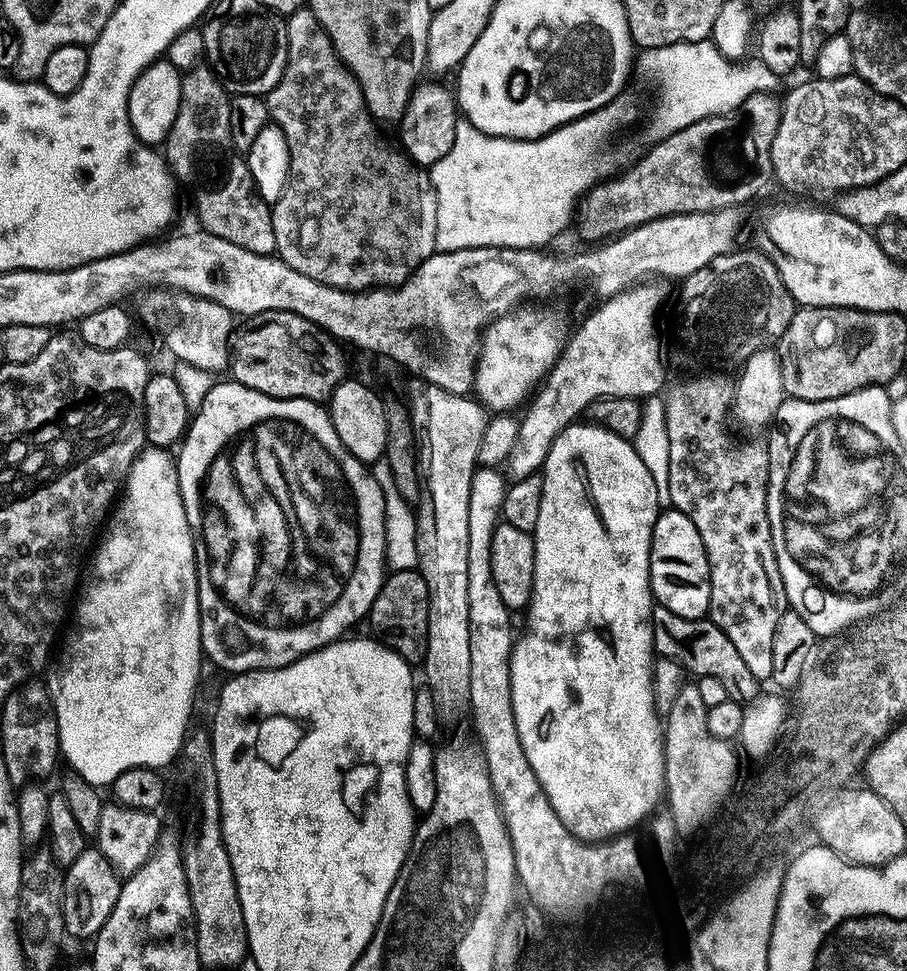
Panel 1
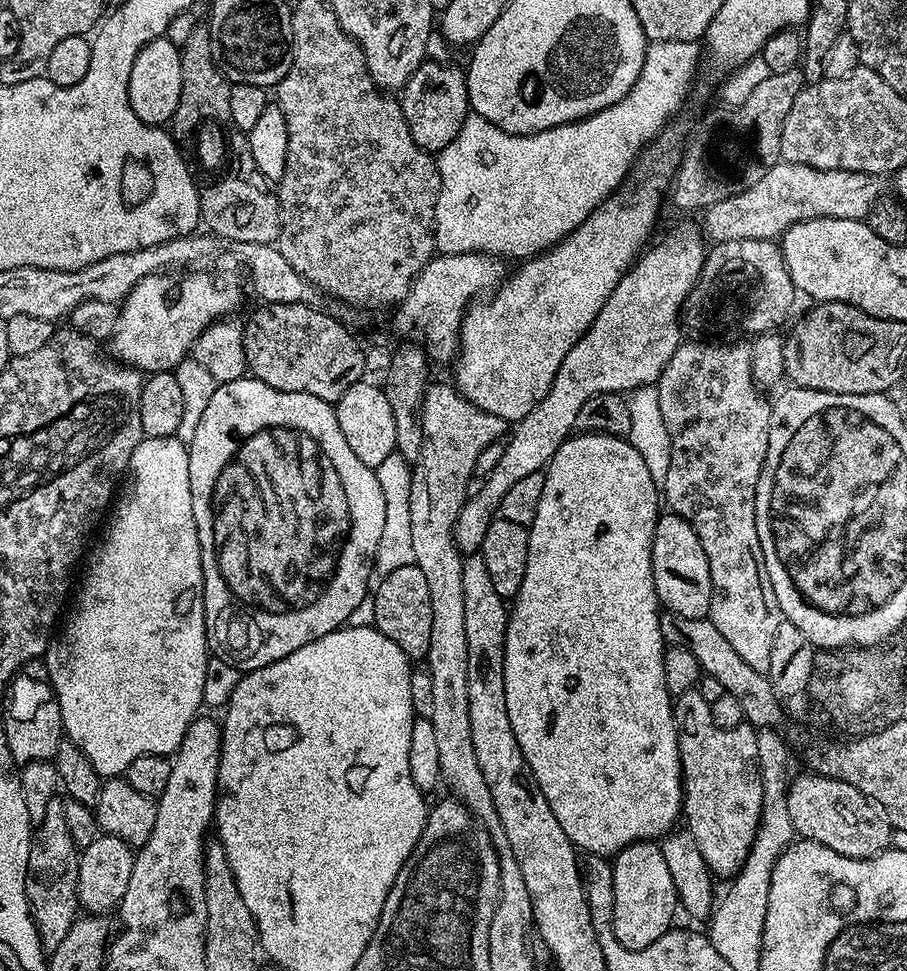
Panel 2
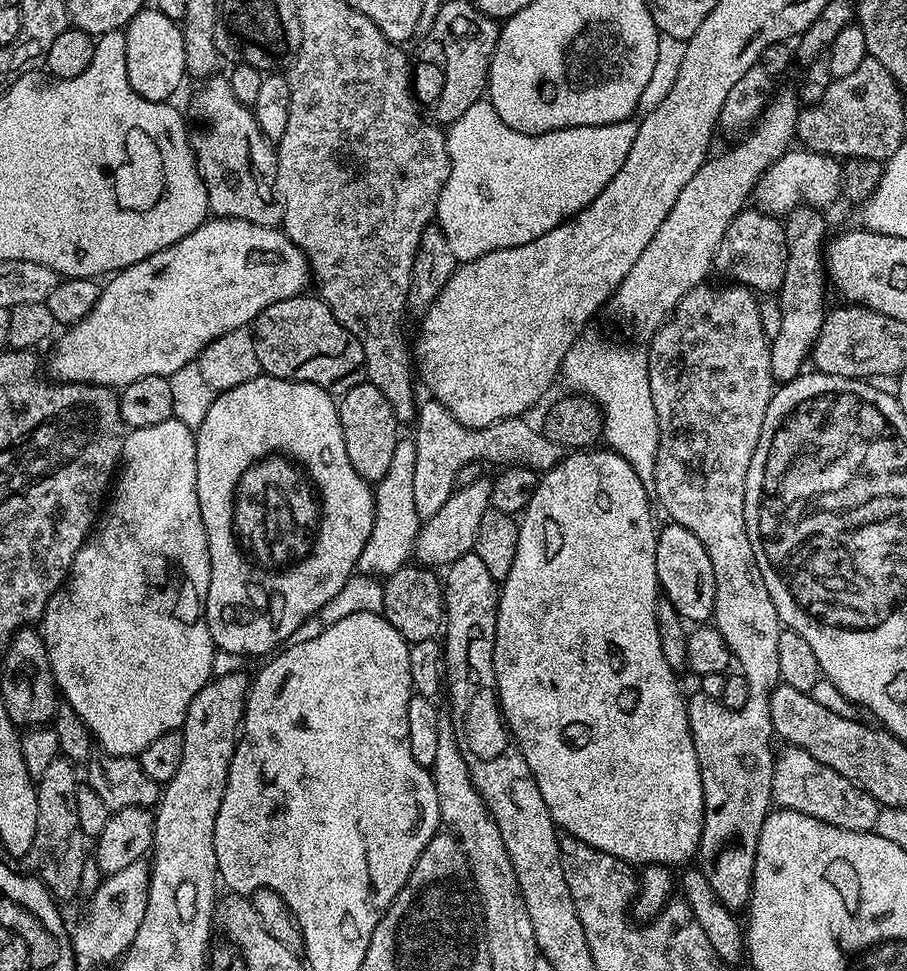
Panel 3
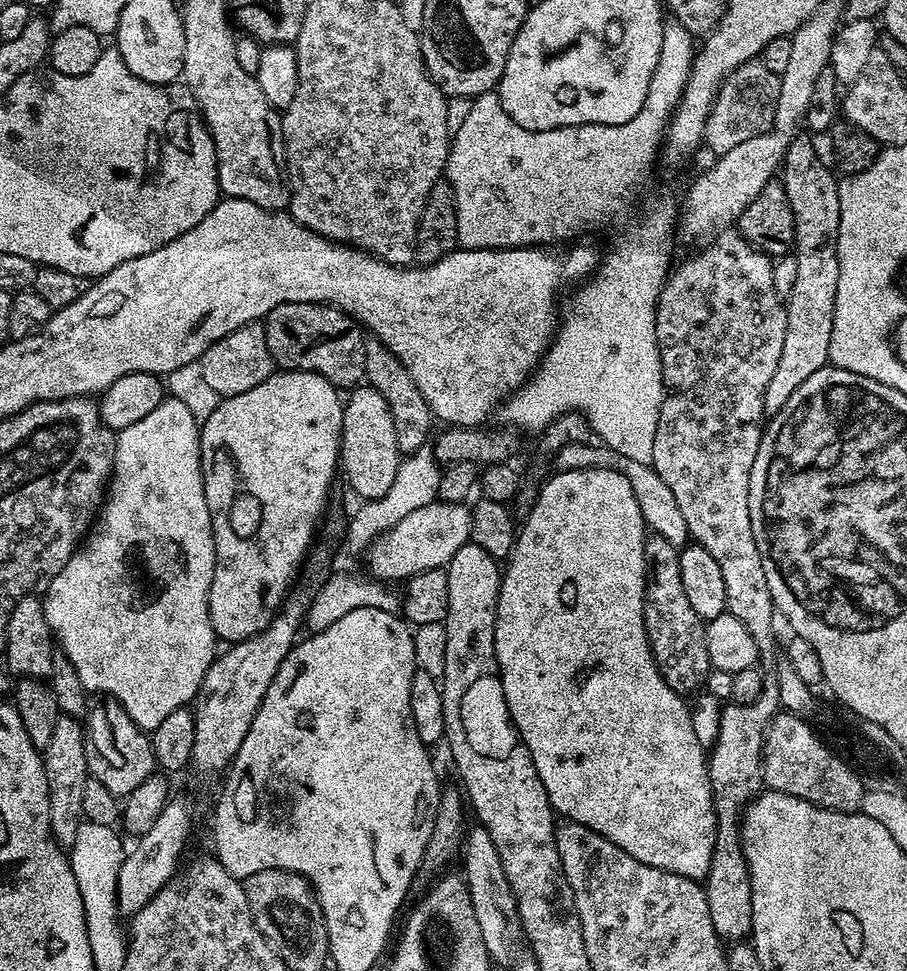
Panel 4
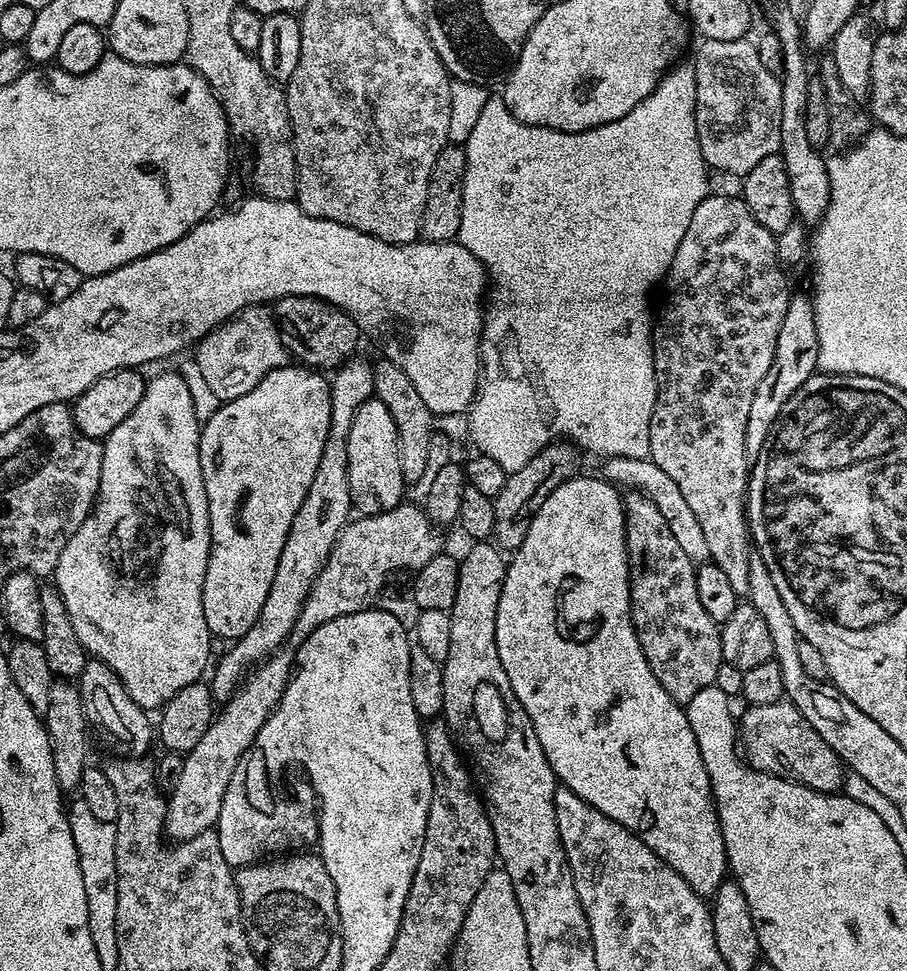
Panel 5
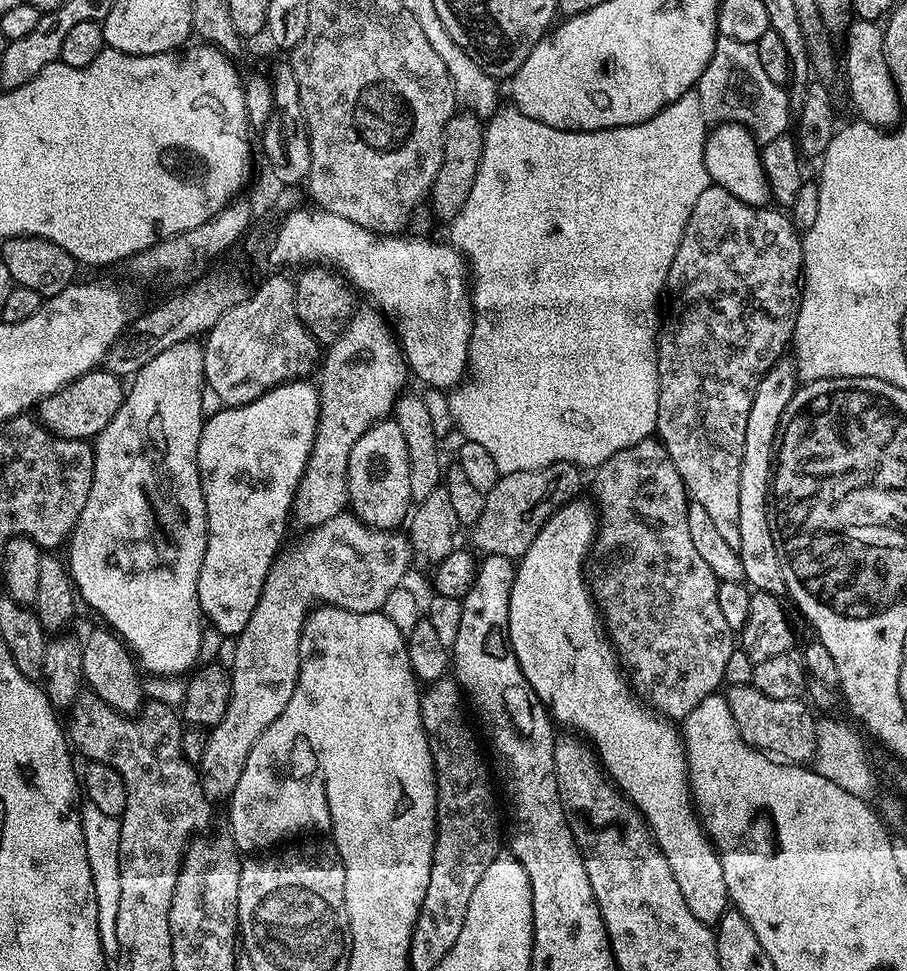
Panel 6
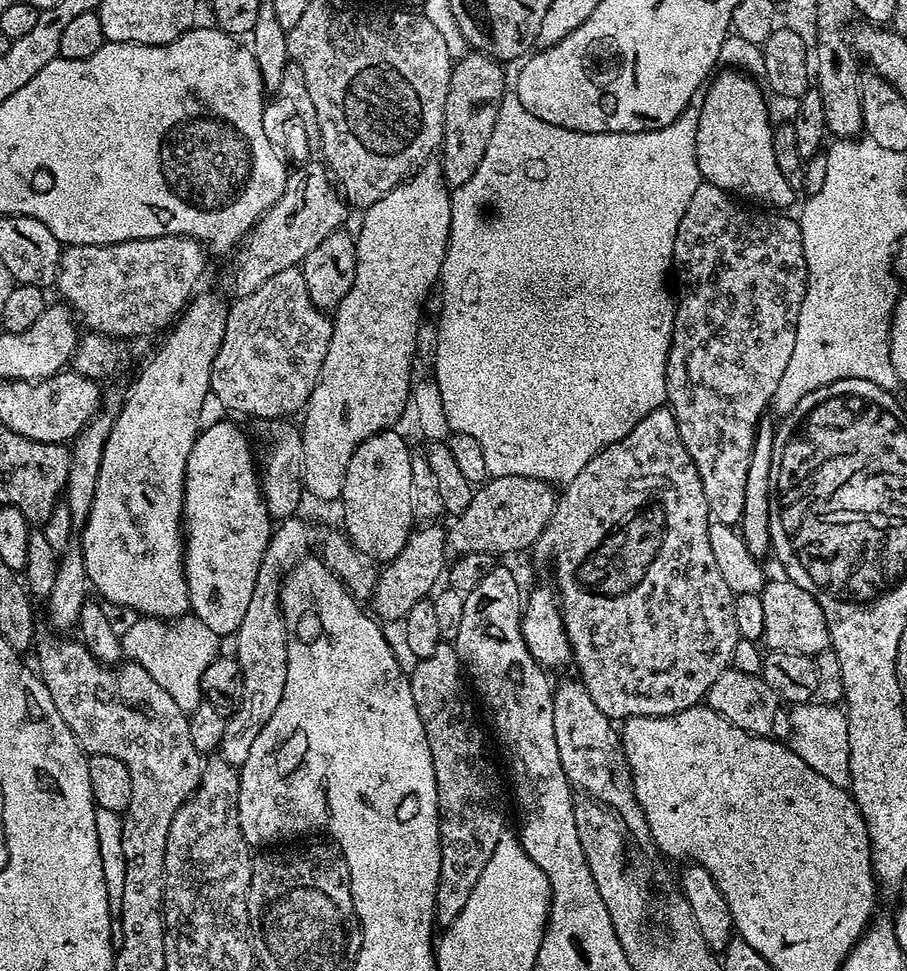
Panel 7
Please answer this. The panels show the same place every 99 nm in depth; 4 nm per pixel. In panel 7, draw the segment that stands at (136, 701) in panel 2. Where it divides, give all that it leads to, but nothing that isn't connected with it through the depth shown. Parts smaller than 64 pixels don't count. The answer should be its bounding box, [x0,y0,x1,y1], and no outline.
[78,300,229,622]

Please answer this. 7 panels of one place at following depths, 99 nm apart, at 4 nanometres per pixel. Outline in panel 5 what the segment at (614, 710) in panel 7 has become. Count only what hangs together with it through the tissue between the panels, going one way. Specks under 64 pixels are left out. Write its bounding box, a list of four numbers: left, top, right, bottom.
[624,490,725,706]

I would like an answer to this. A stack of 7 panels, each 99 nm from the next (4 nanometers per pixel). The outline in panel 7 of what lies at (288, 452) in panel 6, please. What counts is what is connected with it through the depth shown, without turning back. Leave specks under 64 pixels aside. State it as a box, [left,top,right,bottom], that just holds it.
[182,418,274,637]

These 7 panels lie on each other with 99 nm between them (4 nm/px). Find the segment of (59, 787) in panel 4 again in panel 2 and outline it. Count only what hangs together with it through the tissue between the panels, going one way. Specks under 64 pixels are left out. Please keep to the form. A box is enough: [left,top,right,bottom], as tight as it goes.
[24,798,79,950]

